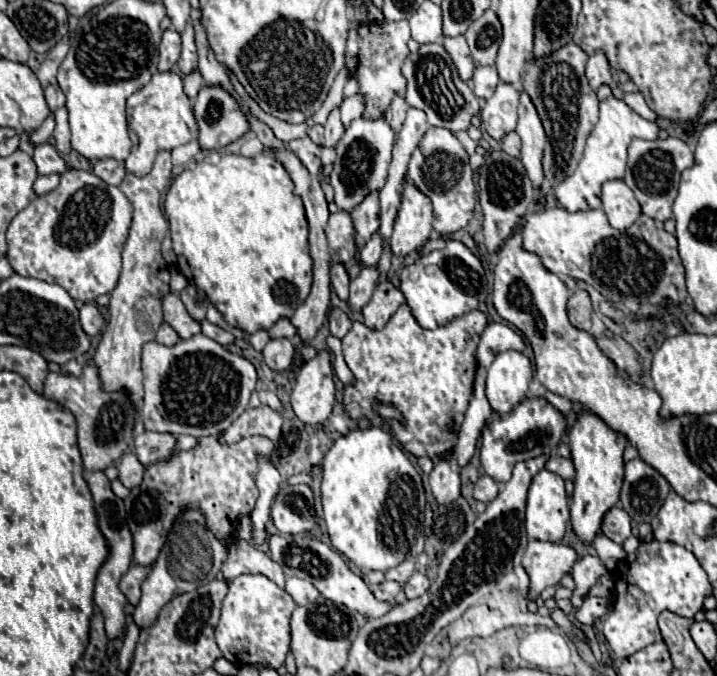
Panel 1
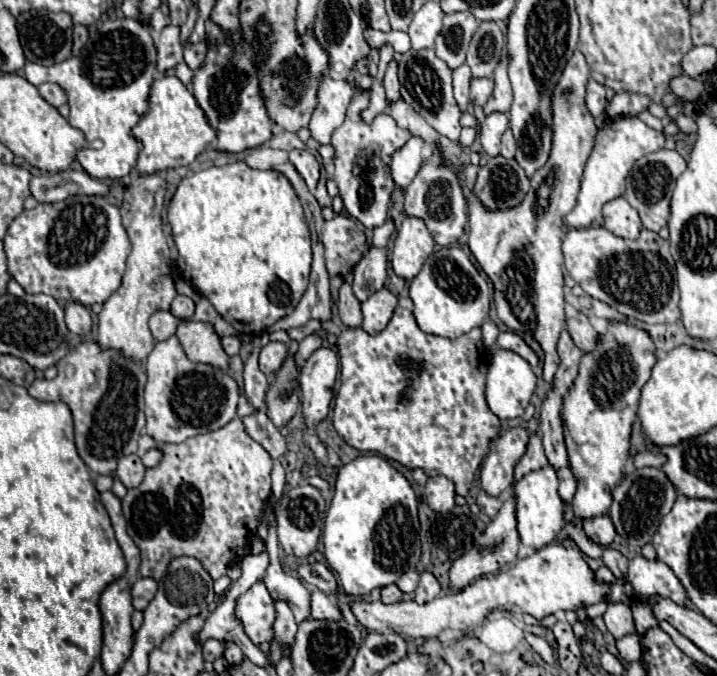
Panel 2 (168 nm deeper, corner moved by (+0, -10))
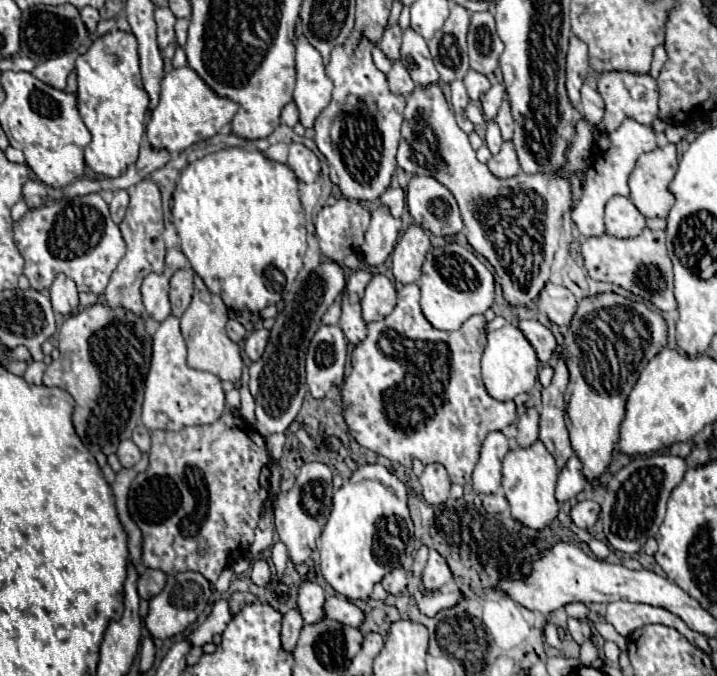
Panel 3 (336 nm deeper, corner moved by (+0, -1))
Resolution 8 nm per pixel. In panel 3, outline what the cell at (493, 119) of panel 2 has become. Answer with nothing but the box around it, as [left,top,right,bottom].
[486,121,502,155]

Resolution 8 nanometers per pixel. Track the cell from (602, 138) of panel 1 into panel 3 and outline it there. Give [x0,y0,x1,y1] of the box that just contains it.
[572,119,656,237]

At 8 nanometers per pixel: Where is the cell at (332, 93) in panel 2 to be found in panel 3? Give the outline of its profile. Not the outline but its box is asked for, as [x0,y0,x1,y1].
[294,23,332,127]

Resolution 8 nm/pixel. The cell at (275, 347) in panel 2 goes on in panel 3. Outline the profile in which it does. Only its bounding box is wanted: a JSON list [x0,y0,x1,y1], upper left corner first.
[244,329,268,361]

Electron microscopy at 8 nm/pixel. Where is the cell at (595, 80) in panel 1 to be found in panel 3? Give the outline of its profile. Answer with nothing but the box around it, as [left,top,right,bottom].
[580,85,604,125]

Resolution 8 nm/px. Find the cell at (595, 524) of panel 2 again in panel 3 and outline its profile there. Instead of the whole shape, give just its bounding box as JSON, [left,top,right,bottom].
[570,499,600,527]

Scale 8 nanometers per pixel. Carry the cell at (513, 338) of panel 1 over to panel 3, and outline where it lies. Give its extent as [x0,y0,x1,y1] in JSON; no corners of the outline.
[518,321,556,363]

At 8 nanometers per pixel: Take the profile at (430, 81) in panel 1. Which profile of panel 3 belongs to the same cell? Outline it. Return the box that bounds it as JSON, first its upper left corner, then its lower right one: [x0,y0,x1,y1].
[400,27,440,85]

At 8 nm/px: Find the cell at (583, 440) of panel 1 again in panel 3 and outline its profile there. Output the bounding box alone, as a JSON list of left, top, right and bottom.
[564,293,668,479]

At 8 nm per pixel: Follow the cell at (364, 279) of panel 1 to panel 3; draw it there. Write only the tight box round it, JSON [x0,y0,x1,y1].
[360,205,402,267]

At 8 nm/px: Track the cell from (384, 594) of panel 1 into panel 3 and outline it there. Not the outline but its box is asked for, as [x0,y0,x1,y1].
[382,569,406,595]

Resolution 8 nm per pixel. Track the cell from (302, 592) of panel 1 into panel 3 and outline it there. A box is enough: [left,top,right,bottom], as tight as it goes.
[326,595,364,629]

